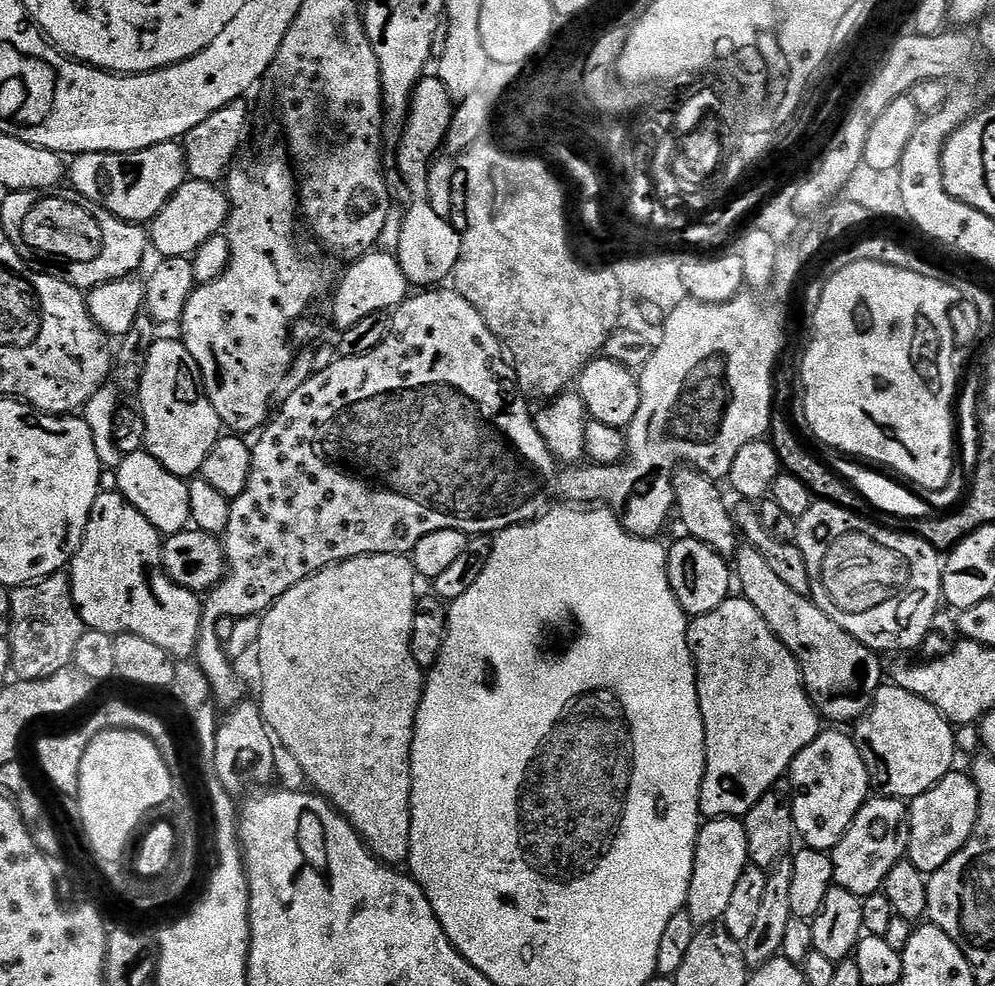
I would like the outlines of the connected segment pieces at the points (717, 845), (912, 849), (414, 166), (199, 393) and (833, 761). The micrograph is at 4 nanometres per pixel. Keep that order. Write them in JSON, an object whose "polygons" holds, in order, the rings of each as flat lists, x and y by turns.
{"polygons":[[[734,816,712,818,701,827,696,839,694,866,690,878,686,910,698,926,716,926,726,914,726,906,734,895,734,885,742,878,742,870,750,866,748,843,743,819]],[[967,771,947,772,933,788,910,801,910,842,907,859,925,874,934,873,946,866,946,862,950,862,950,858,954,858,954,854,958,854,958,850,962,850,962,846,966,846,972,836,974,826,978,822,979,809,978,786,974,786,971,775]],[[421,82,412,90,412,105,408,108,408,118,402,128,404,133,396,148,396,164,400,167,400,176,408,187,409,196,396,257,409,285,416,288,432,288,447,281,444,279,449,279,455,273,461,256,461,231,457,227,455,230,447,217,435,213,430,206,428,180,432,162,439,153,436,151,445,147,454,101,444,84,428,83]],[[157,339,145,358,138,409,145,424,143,447,175,476,195,477,222,435,220,419,203,387,198,362,186,350,183,339]],[[821,731,814,742,794,758,790,779,796,836,804,839,803,843,809,848,831,853,870,796,866,762,862,762,862,754,858,754,855,739,840,732]]]}

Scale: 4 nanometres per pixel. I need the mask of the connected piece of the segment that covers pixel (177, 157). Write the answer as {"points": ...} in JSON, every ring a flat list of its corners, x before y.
{"points":[[179,143,159,144,137,152,91,152,70,164,70,184,80,196,90,198,110,214,129,222,150,222,184,184,188,168]]}

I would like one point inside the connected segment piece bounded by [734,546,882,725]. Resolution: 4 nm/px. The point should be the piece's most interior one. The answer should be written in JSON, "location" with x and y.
{"location":[841,675]}

